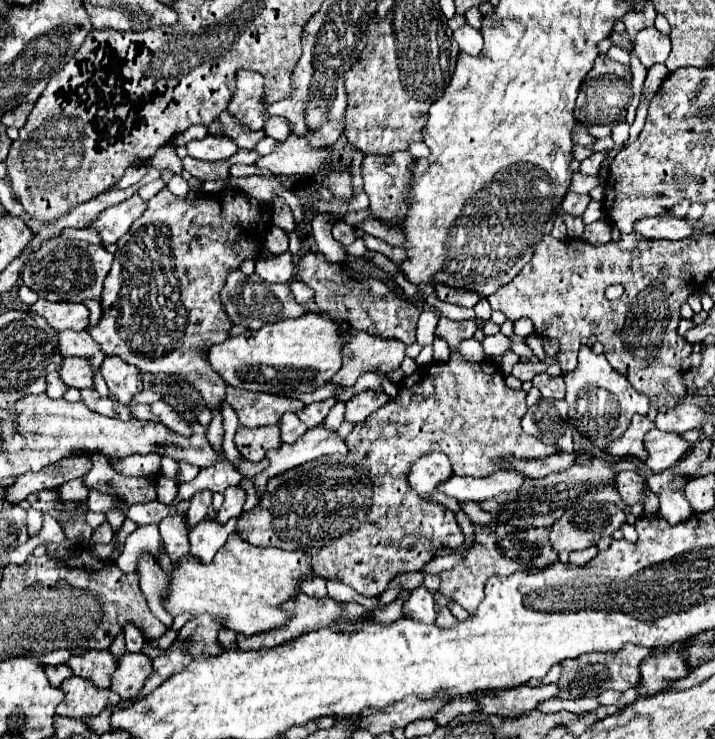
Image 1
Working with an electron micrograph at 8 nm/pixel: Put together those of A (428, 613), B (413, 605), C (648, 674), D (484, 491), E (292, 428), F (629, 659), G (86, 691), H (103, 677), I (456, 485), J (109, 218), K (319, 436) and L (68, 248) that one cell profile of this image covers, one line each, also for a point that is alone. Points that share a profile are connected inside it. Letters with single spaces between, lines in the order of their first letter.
A B
C
D I
E
F
G
H
J
K
L

